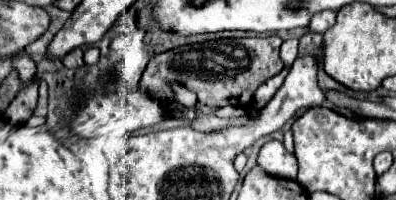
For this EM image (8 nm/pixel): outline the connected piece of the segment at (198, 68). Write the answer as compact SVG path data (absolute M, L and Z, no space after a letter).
M277 35L253 39L217 39L197 45L183 45L155 55L141 77L139 89L143 91L143 95L151 95L165 105L175 101L171 81L177 81L189 91L193 91L197 99L209 107L247 107L255 89L283 69L283 61L279 59L279 47L281 37Z

